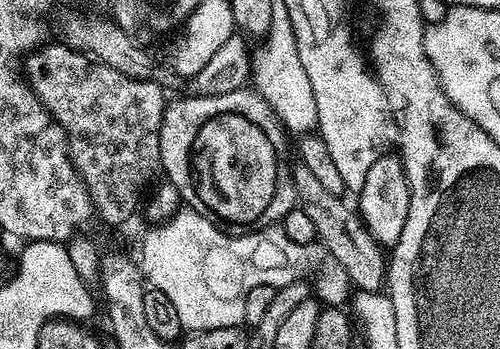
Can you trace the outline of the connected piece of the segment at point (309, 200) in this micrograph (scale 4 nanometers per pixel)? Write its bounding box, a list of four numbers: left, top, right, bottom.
[292,162,388,292]

